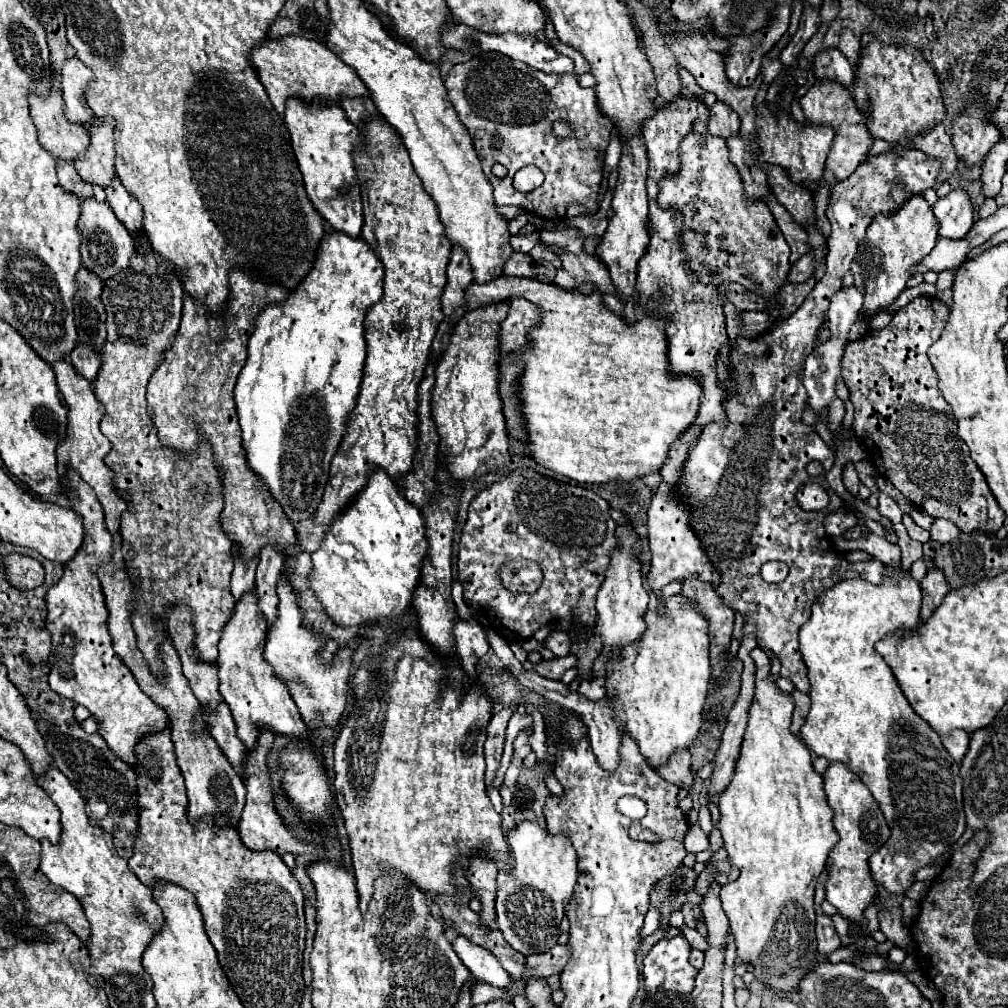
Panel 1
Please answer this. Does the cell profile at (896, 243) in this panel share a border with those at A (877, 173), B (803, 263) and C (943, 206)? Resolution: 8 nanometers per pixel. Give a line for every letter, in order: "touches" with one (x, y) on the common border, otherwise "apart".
A: touches (871, 221)
B: apart
C: touches (936, 220)

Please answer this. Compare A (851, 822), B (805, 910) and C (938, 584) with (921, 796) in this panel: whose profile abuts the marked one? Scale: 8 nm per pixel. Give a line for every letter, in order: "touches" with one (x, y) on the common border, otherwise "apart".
A: touches (879, 809)
B: touches (806, 746)
C: touches (920, 602)

